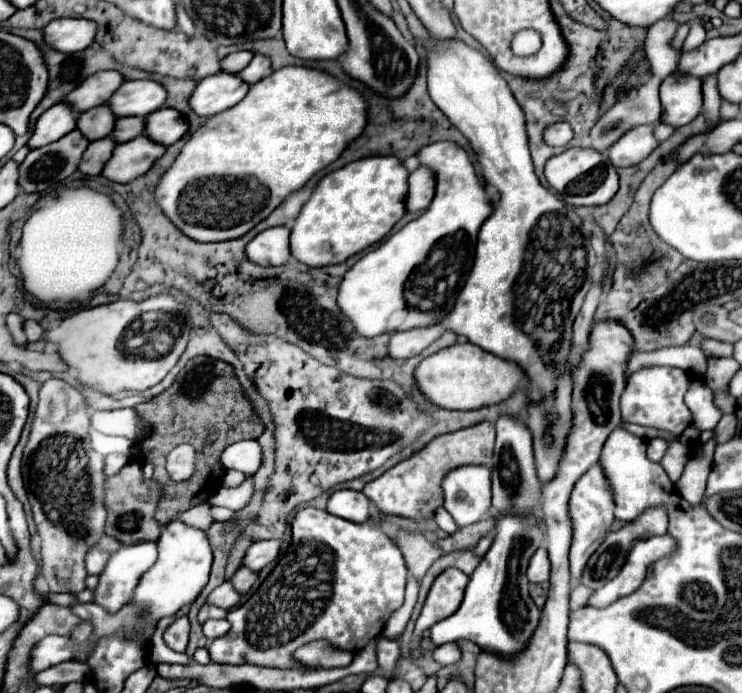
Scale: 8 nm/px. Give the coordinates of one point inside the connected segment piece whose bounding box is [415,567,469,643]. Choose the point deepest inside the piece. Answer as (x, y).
(446, 593)

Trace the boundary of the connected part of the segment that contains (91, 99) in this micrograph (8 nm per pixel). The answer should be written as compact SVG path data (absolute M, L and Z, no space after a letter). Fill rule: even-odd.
M99 71L93 77L87 77L73 93L69 93L63 101L71 103L77 111L89 111L109 101L125 77L119 71Z

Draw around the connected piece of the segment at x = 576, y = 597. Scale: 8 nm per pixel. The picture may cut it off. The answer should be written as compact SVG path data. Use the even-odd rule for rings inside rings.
M577 585L577 587L571 591L571 611L577 611L577 609L585 607L585 603L587 603L587 599L589 599L591 593L593 593L593 591L591 591L589 587Z

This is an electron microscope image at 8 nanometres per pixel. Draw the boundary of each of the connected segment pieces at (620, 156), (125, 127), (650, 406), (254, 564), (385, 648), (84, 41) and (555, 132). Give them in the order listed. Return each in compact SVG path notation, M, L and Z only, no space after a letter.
M659 121L653 125L637 125L623 133L621 141L613 143L613 147L607 149L607 155L615 167L631 167L649 157L649 153L659 145L659 141L653 135L653 129Z
M123 117L117 121L113 137L119 143L125 143L125 141L131 141L133 137L139 137L143 131L145 131L145 117L143 119L141 117Z
M649 367L649 369L637 371L635 375L629 377L625 393L621 395L623 421L643 425L643 427L665 429L669 433L685 431L693 421L691 411L683 403L683 395L687 393L691 379L693 377L687 377L687 373L679 368Z
M271 539L271 541L257 541L249 547L243 565L249 569L263 569L265 565L269 565L271 561L275 561L281 553L281 541L279 539Z
M382 638L376 647L377 661L379 661L379 667L385 671L385 673L391 673L391 669L395 667L399 659L399 644L396 640Z
M55 19L45 27L45 43L63 53L87 49L97 35L97 27L89 19Z
M565 121L547 125L543 131L543 141L555 149L565 149L571 139L573 139L573 131L571 131L571 125Z

